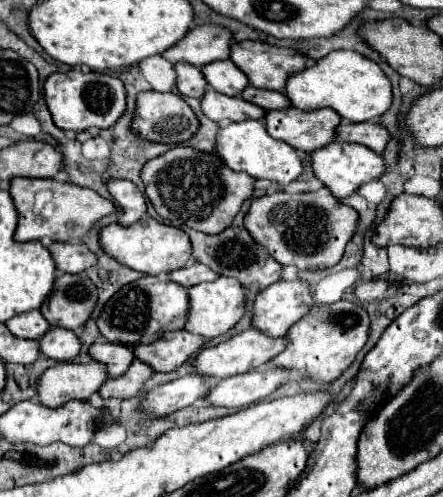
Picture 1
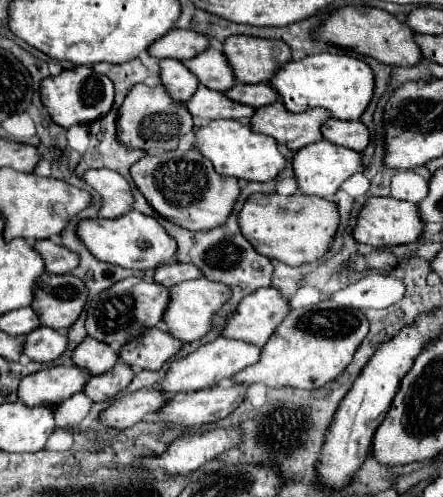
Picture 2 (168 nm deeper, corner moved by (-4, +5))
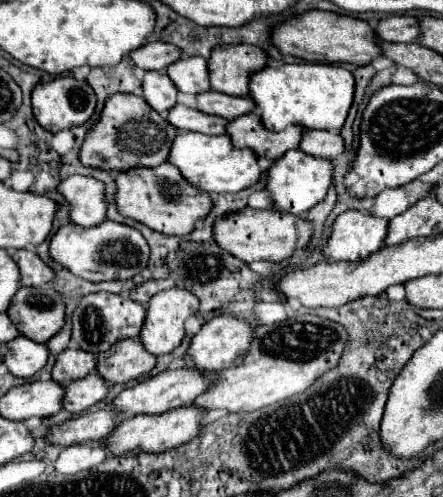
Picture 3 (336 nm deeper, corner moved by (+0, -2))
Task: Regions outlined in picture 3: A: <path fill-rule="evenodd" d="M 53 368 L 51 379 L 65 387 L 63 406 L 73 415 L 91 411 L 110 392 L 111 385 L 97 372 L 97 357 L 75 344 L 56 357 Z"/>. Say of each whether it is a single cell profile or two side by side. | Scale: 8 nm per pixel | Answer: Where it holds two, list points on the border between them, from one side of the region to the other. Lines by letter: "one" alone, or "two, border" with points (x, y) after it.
A: two, border (96, 371), (80, 379), (73, 379), (65, 387)

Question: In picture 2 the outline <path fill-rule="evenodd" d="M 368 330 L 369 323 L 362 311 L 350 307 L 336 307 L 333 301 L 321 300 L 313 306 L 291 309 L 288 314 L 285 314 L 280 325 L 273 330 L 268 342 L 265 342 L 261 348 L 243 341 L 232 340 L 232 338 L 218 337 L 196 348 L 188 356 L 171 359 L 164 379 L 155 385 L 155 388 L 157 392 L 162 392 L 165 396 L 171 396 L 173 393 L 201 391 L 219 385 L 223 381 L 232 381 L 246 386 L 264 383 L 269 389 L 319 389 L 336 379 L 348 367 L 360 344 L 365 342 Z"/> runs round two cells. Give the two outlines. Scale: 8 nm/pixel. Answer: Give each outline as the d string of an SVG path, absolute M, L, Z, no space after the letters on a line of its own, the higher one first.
M328 299L313 306L291 309L268 342L261 346L257 362L236 373L231 381L246 386L264 383L269 389L319 389L348 367L360 344L365 342L368 330L369 323L362 311L336 307Z
M218 337L214 341L201 345L200 348L196 348L188 356L171 359L164 379L155 385L155 388L157 392L171 396L173 393L196 392L214 387L223 381L231 381L232 376L236 373L249 367L253 362L257 362L260 352L261 348L256 348L256 345L232 340L232 338Z

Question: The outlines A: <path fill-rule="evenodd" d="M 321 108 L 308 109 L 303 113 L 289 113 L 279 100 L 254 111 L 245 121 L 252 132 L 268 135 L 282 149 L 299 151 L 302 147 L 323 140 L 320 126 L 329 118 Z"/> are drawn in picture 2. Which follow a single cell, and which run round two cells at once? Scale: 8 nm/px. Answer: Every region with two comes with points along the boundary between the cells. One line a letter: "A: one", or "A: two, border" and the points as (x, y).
A: one

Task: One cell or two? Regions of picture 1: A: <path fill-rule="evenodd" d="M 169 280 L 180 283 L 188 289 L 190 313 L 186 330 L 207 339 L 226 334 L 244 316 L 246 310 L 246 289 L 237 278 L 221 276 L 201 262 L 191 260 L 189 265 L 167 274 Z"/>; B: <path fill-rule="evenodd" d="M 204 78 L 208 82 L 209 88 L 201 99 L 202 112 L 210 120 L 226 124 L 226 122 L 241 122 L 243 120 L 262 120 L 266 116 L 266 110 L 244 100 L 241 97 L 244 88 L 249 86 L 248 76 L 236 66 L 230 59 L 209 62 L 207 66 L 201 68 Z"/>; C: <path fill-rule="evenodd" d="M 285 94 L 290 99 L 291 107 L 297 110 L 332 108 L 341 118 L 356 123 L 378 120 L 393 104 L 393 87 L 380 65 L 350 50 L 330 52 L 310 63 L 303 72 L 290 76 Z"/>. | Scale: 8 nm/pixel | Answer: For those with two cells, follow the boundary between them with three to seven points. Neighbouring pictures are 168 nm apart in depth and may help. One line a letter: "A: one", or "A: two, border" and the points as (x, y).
A: two, border (220, 276), (212, 280), (196, 283), (188, 289)
B: two, border (209, 88), (227, 95), (240, 96)
C: one

